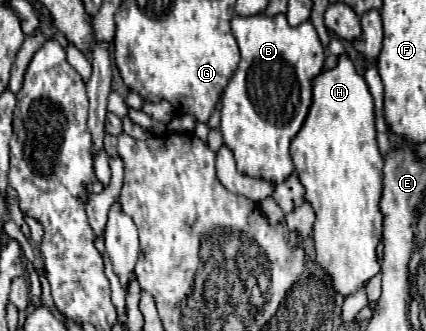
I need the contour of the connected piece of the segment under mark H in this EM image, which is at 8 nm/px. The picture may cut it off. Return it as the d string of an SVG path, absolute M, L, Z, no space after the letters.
M348 54L338 56L334 68L322 68L320 74L312 80L312 104L300 132L290 142L290 154L298 178L306 190L304 200L312 204L316 214L312 234L316 242L316 260L332 276L334 288L340 294L348 296L356 292L362 286L362 282L380 272L380 264L376 262L376 244L382 238L384 220L380 212L384 158L378 152L376 144L374 102L364 76L356 72L354 62L348 58Z

